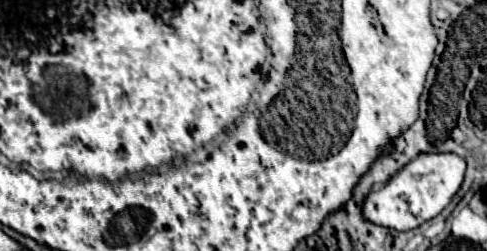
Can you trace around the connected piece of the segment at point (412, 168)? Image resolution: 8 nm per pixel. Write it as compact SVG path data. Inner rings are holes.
M420 154L404 166L388 184L376 186L364 202L364 218L392 228L414 230L420 224L438 216L460 190L464 180L464 160L456 154Z

